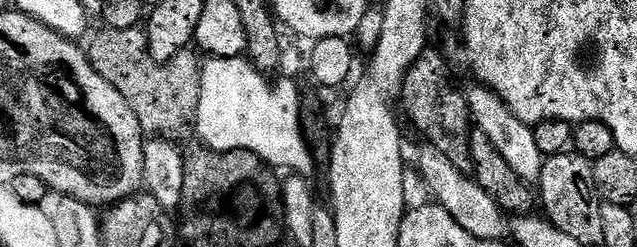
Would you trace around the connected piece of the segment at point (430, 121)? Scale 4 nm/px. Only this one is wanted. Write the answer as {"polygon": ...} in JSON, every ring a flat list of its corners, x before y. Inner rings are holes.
{"polygon":[[434,47,424,49,420,57,408,67,403,77,402,97,403,109,416,131,424,137,422,140,441,151,441,155,445,155,445,159,449,159,453,167,470,174,473,170,470,139,472,114,467,106,464,90,459,90,451,82,451,69,447,66,446,59]]}

